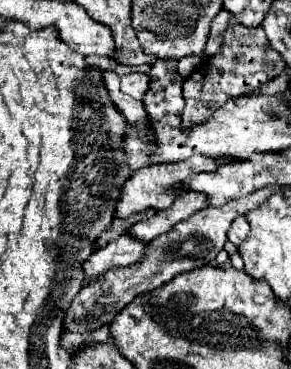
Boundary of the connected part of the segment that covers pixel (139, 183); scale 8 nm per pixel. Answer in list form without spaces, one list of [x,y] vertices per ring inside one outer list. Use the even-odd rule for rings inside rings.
[[[194,155],[194,157],[186,159],[186,161],[178,161],[178,163],[158,163],[154,167],[140,169],[140,171],[132,173],[128,177],[128,181],[122,185],[120,197],[118,197],[118,203],[116,203],[114,217],[116,219],[124,219],[124,217],[130,217],[132,213],[146,211],[146,209],[156,209],[156,211],[166,209],[166,207],[170,207],[180,197],[180,193],[172,191],[172,185],[174,183],[182,183],[182,179],[186,179],[188,175],[196,175],[196,173],[204,173],[204,171],[214,171],[214,169],[224,167],[228,163],[230,161],[226,161],[226,159],[210,159],[210,157],[204,157],[204,155]]]

